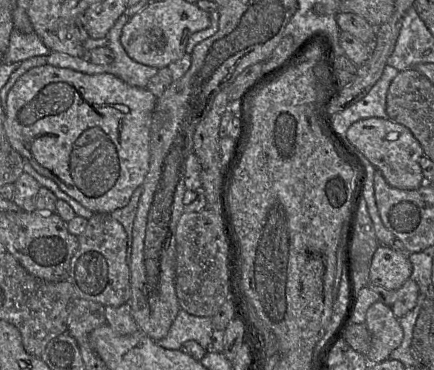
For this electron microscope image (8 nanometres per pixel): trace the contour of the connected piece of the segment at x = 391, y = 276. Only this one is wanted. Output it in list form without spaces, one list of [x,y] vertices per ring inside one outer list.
[[[379,245],[369,272],[370,282],[388,290],[399,289],[412,275],[411,262],[389,246]]]

